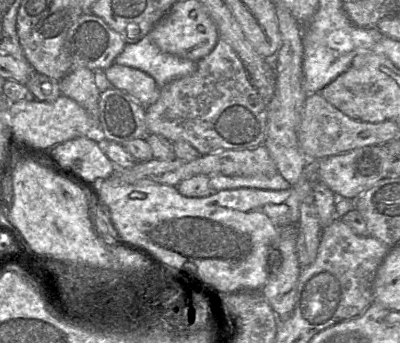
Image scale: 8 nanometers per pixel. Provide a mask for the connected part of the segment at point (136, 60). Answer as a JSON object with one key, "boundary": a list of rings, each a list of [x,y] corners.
{"boundary":[[[149,33],[137,43],[126,44],[115,63],[147,73],[160,88],[196,69],[196,62],[161,51]]]}

